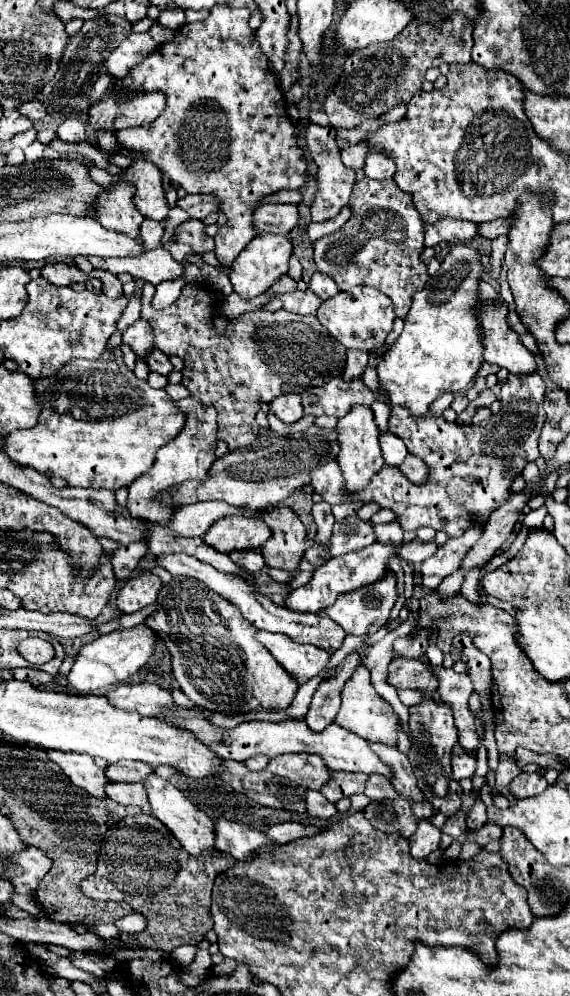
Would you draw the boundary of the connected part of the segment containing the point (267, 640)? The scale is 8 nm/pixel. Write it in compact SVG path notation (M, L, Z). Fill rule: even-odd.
M258 630L256 638L260 638L260 642L270 650L278 664L298 684L304 684L318 676L330 660L328 652L316 646L296 646L296 642L288 642L284 634L268 634L266 630Z

